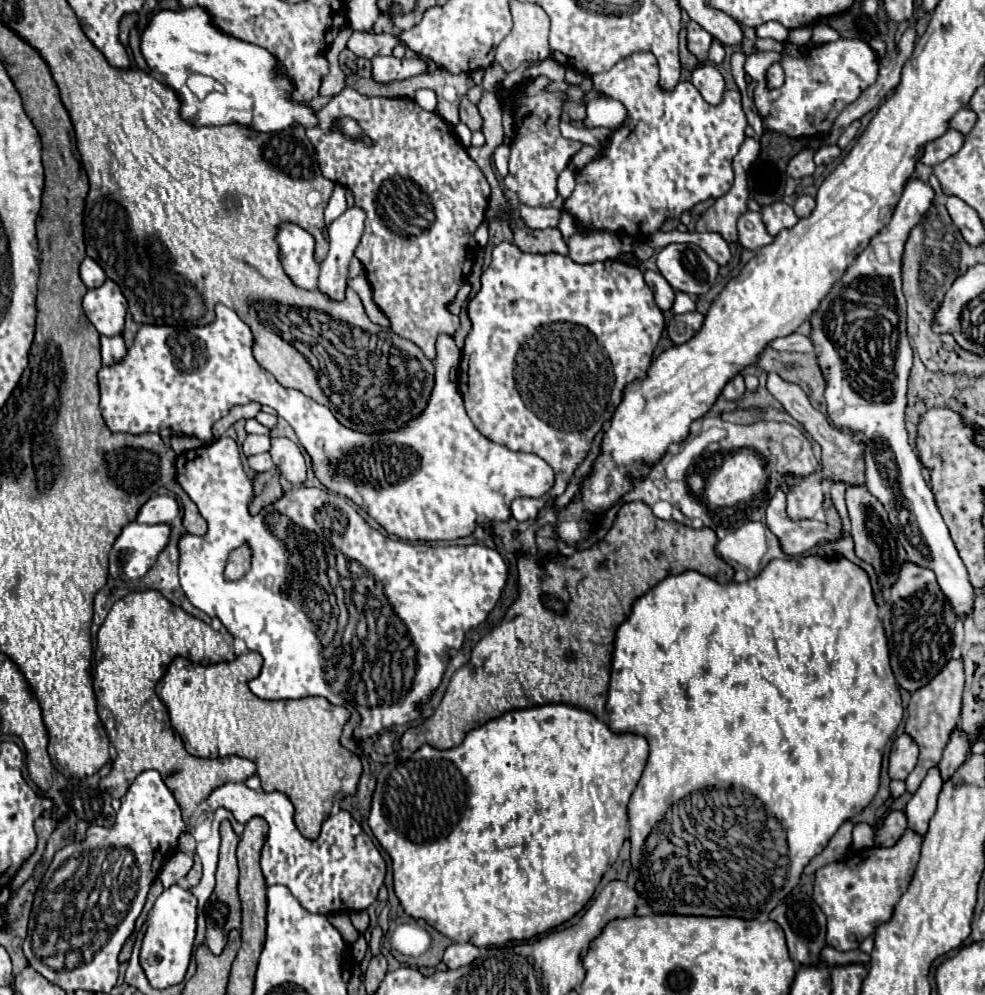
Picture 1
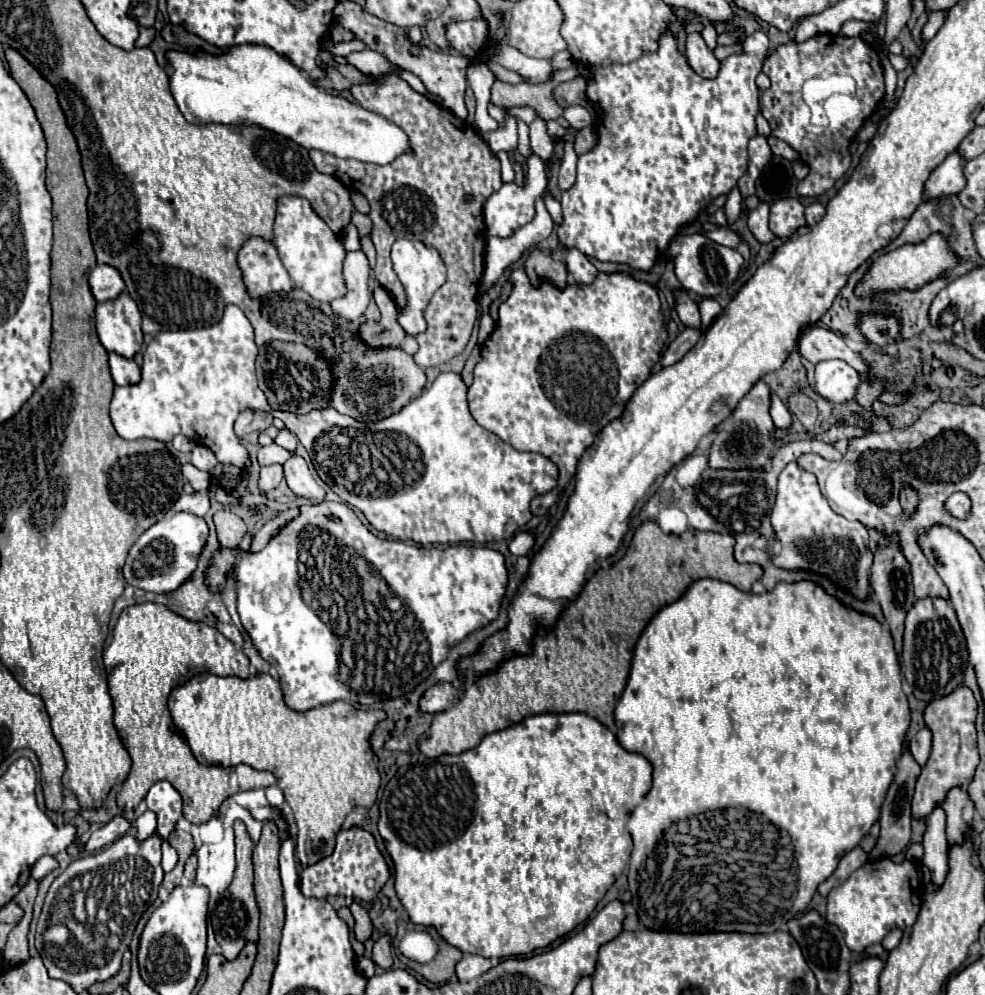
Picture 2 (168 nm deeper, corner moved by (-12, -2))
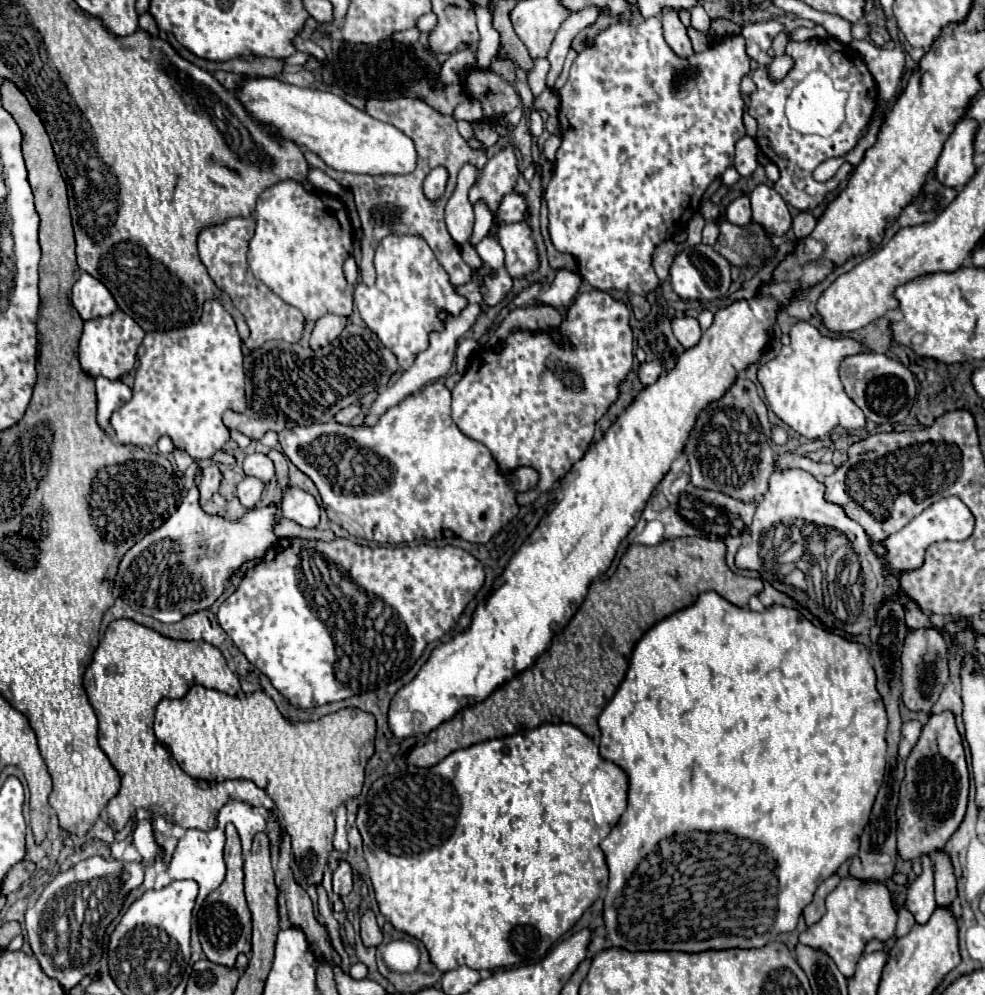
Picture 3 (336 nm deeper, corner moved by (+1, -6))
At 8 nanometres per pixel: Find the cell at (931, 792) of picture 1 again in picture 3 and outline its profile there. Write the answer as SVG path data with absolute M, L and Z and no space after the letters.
M922 856L922 868L924 868L924 872L916 878L916 882L908 888L908 894L906 894L906 908L912 912L912 916L916 918L918 924L928 922L936 910L934 872L930 868L928 856Z

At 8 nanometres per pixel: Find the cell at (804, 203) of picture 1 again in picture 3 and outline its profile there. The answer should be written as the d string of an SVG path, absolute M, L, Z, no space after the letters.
M800 212L794 220L792 220L792 230L796 234L796 238L806 238L808 234L812 234L816 226L816 218L810 212Z

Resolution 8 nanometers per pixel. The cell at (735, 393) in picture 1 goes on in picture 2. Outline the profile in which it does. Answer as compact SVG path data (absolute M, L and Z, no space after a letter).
M759 380L751 392L733 410L733 418L727 418L717 430L709 452L711 468L765 468L771 458L773 446L773 420L769 416L769 386Z

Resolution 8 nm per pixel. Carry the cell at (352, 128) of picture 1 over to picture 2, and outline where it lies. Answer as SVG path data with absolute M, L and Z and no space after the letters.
M241 44L227 48L223 54L209 54L205 50L167 50L165 58L173 68L173 74L169 76L171 94L189 122L259 126L291 138L307 150L317 148L339 158L357 158L373 164L389 164L399 154L409 152L409 140L399 126L387 122L375 112L361 108L355 102L321 92L313 82L307 80L305 74L301 74L297 66L293 66L293 62L269 46Z

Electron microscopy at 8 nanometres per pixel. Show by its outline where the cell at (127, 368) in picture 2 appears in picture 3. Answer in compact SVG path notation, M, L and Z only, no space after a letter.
M98 376L96 378L96 396L98 396L98 424L100 428L114 438L110 416L124 404L128 398L132 398L132 390L122 380L108 380Z

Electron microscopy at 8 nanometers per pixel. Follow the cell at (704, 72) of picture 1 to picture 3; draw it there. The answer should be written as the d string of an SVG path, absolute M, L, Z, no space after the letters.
M666 10L666 12L662 14L662 30L664 30L666 42L670 44L670 48L672 48L678 56L688 58L688 56L694 54L692 44L690 44L690 38L688 38L688 34L686 34L686 26L680 22L676 10Z

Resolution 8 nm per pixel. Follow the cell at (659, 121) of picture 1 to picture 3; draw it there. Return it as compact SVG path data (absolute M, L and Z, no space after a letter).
M650 16L640 24L624 24L624 22L614 22L598 36L592 40L592 44L584 46L576 60L572 62L568 82L558 90L560 98L560 108L558 108L558 120L560 120L560 132L562 132L562 144L556 152L556 164L554 164L554 174L548 182L546 188L546 202L548 202L548 212L550 212L550 236L556 246L556 250L564 254L572 254L578 262L578 272L584 280L588 280L596 290L624 290L628 294L628 304L632 310L632 318L644 320L650 314L652 304L648 302L648 294L660 286L660 280L652 268L652 254L654 248L672 238L674 232L684 228L688 220L698 214L700 200L704 190L710 186L710 182L722 172L732 166L734 158L734 144L740 140L746 130L742 124L742 114L744 114L744 100L740 94L740 80L744 74L750 72L750 58L746 54L746 44L742 34L726 36L720 40L714 40L708 50L696 52L690 58L680 58L674 54L674 50L666 44L662 36L662 24L660 16Z

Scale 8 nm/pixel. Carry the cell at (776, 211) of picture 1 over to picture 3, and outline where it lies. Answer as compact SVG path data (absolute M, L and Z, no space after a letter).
M758 184L750 192L750 202L752 202L752 220L762 224L768 234L782 236L790 230L792 216L788 212L786 202L774 188Z

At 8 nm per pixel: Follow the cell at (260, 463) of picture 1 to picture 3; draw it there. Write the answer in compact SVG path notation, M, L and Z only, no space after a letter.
M246 476L240 484L238 484L238 500L244 508L252 510L258 506L260 502L260 496L262 496L262 490L264 490L264 484L258 480L258 478L252 478L252 476Z

